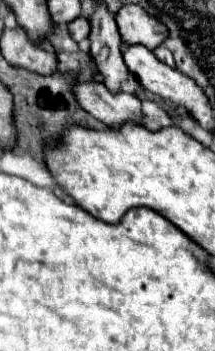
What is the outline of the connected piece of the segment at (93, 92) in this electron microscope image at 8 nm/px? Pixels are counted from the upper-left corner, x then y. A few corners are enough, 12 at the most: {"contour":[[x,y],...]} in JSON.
{"contour":[[81,82],[83,110],[107,126],[159,122],[141,110],[135,94],[111,94],[103,82]]}

